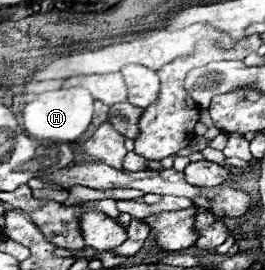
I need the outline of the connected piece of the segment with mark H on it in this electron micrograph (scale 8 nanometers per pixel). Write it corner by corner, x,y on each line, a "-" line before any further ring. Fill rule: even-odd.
62,88
56,92
44,92
36,96
30,104
26,104
22,112
22,128
34,140
50,140
50,142
76,142
92,120
94,98
86,88

